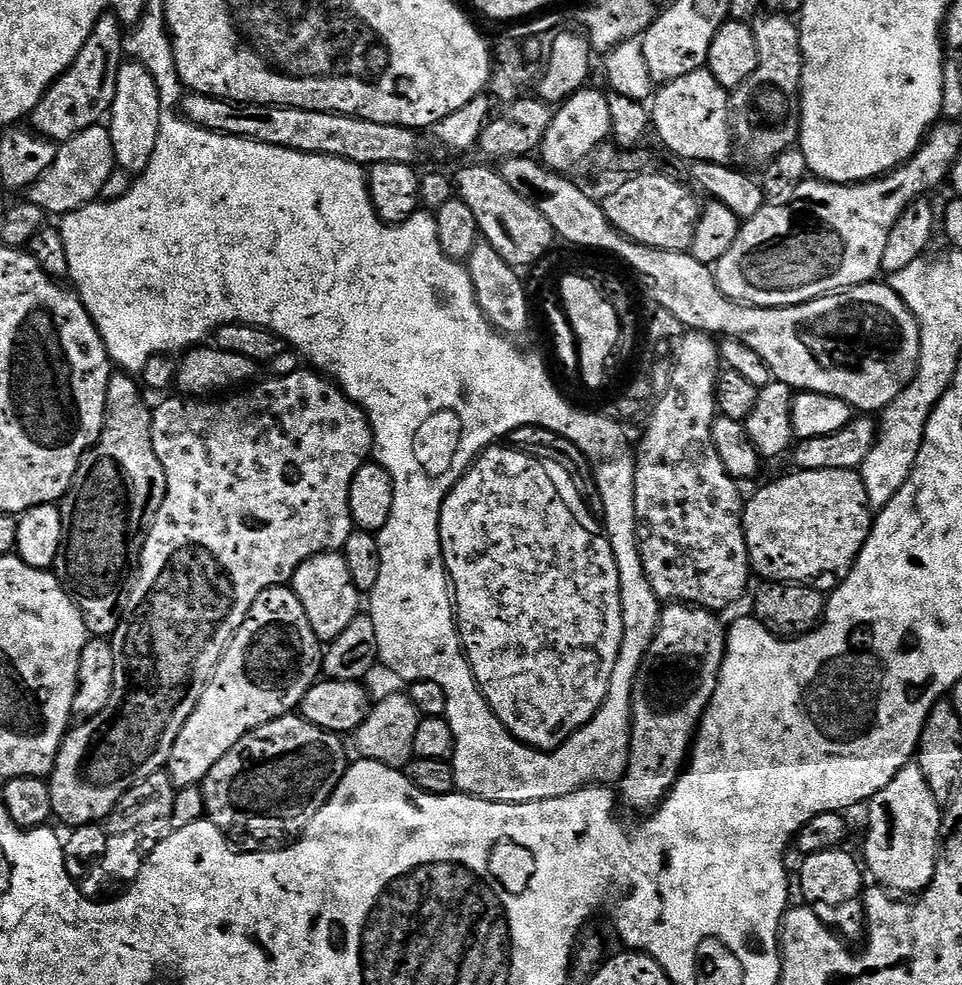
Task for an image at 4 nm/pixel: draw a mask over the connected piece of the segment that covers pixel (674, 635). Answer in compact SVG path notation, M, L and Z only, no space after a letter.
M672 602L667 605L660 613L660 624L656 628L656 637L654 642L650 642L650 646L646 650L646 654L642 658L642 666L638 670L638 678L634 678L634 694L632 695L632 737L630 738L630 750L628 751L628 765L622 777L622 785L624 784L624 800L632 808L648 808L647 810L655 810L667 798L670 791L680 779L680 773L684 771L689 755L692 750L692 742L694 733L700 726L700 719L704 716L706 706L710 702L710 698L716 689L718 682L718 674L720 667L724 661L724 641L726 639L726 628L722 623L721 617L715 612L710 612L706 608L698 608L690 604L682 604Z

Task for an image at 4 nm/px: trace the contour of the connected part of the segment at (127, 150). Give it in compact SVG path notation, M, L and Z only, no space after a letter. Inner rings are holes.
M125 61L119 68L118 85L108 115L107 127L118 168L126 170L133 176L144 172L157 148L159 122L158 88L152 75L140 63Z

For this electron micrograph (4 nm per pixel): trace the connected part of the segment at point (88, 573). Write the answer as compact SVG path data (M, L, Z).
M114 374L108 379L102 434L85 452L68 493L58 504L62 518L62 542L54 571L60 585L80 607L92 638L111 638L118 630L124 601L128 598L130 577L139 565L144 538L158 514L158 506L162 506L162 498L166 498L166 474L162 470L162 462L158 462L158 454L154 454L152 408L144 401L145 393L141 385L132 380L135 379L128 374Z

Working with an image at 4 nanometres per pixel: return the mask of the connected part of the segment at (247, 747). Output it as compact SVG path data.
M299 714L279 716L247 732L214 762L202 781L207 819L233 837L276 840L272 842L283 841L283 836L299 837L348 766L343 739L337 733L322 730Z

